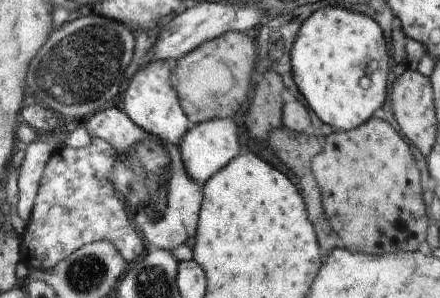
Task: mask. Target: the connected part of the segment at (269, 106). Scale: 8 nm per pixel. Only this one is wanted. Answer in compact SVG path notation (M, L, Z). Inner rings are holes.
M265 72L257 82L254 89L253 105L248 109L251 115L247 117L247 127L251 137L265 141L269 137L267 131L276 131L281 125L281 107L283 107L283 97L281 93L285 91L284 81L275 72Z

